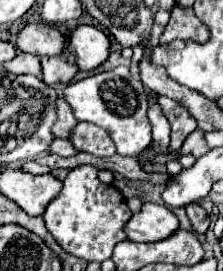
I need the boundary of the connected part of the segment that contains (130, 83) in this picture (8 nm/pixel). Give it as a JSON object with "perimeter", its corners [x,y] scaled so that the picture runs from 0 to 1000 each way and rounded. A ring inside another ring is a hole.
{"perimeter":[[[538,240],[484,269],[439,269],[395,292],[314,306],[287,328],[287,365],[332,402],[350,446],[395,446],[439,469],[466,469],[502,506],[502,520],[520,528],[538,572],[601,579],[677,535],[682,469],[655,432],[664,387],[655,387],[646,314],[583,269],[583,247]]]}

